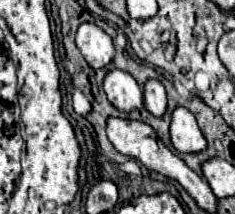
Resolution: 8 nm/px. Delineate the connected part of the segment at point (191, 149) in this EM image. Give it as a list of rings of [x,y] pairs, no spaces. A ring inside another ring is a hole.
[[[175,107],[171,113],[171,143],[179,153],[197,153],[207,147],[207,141],[195,121],[195,115],[185,107]]]

